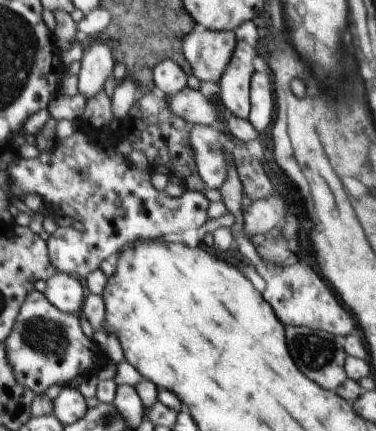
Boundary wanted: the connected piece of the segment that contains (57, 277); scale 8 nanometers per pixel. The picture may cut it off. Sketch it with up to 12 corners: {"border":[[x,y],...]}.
{"border":[[66,273],[45,280],[43,295],[63,313],[80,312],[82,280]]}

